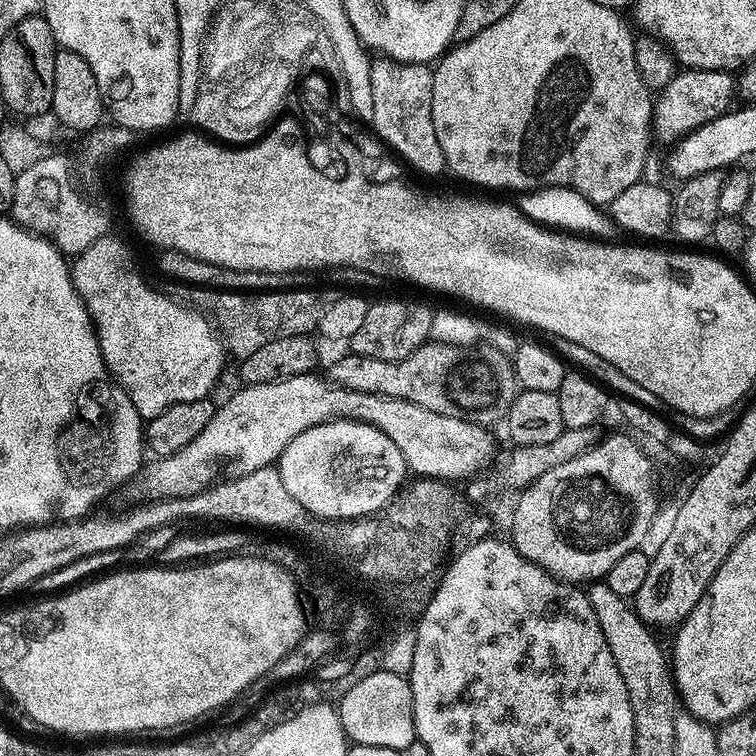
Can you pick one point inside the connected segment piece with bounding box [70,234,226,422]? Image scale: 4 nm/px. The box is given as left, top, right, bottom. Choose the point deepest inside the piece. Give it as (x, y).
(161, 355)

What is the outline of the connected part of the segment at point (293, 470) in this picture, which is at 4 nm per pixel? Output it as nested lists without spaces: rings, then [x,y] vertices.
[[[331,420],[322,426],[302,430],[302,434],[298,434],[298,438],[286,446],[279,458],[278,467],[282,482],[286,485],[286,490],[290,490],[290,495],[310,515],[319,518],[371,516],[400,492],[405,483],[404,476],[406,477],[402,450],[398,450],[398,446],[394,446],[394,442],[386,438],[382,430],[357,420]]]

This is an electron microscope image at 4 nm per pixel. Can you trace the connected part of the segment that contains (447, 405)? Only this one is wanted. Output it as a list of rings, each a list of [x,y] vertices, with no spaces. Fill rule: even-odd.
[[[427,342],[400,361],[382,361],[380,358],[362,357],[345,354],[332,368],[331,379],[335,383],[346,386],[350,390],[358,390],[366,394],[382,394],[390,398],[402,398],[406,402],[414,402],[418,406],[426,406],[426,410],[434,410],[434,414],[446,414],[450,418],[462,418],[471,424],[481,424],[491,429],[505,419],[514,402],[516,393],[521,391],[516,380],[516,371],[512,365],[511,355],[503,347],[475,342],[472,344],[444,344]]]

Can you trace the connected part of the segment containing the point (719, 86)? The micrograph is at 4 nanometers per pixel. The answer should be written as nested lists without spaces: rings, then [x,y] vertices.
[[[690,68],[677,71],[672,81],[659,89],[654,100],[654,136],[657,141],[675,141],[681,134],[697,124],[718,118],[733,107],[732,99],[738,96],[738,80],[731,71]]]

